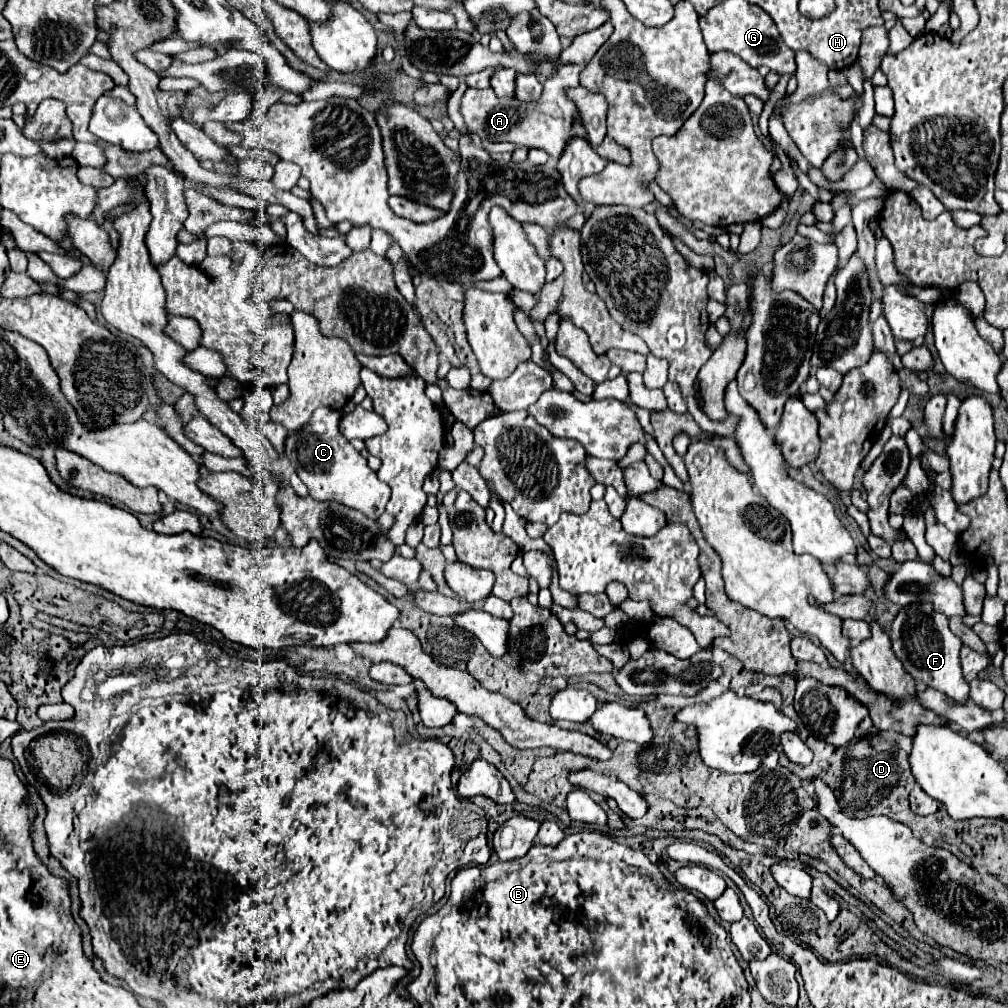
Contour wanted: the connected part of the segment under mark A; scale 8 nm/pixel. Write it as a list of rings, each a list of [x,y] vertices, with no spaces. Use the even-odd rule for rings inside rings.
[[[560,66],[552,78],[546,78],[542,98],[534,104],[524,104],[514,98],[498,98],[492,88],[468,88],[460,100],[460,114],[464,116],[466,128],[472,136],[488,142],[512,142],[524,148],[540,148],[550,156],[558,158],[572,136],[586,136],[580,126],[576,106],[564,96],[564,88],[578,86],[580,66]]]

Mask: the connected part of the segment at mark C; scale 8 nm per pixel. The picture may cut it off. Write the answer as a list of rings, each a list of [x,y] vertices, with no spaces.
[[[318,408],[310,422],[286,440],[286,458],[294,466],[298,478],[306,484],[308,492],[316,500],[334,500],[348,508],[360,510],[364,516],[376,520],[390,498],[390,488],[378,480],[376,472],[368,466],[366,458],[356,452],[350,442],[338,430],[340,414],[332,408]]]

